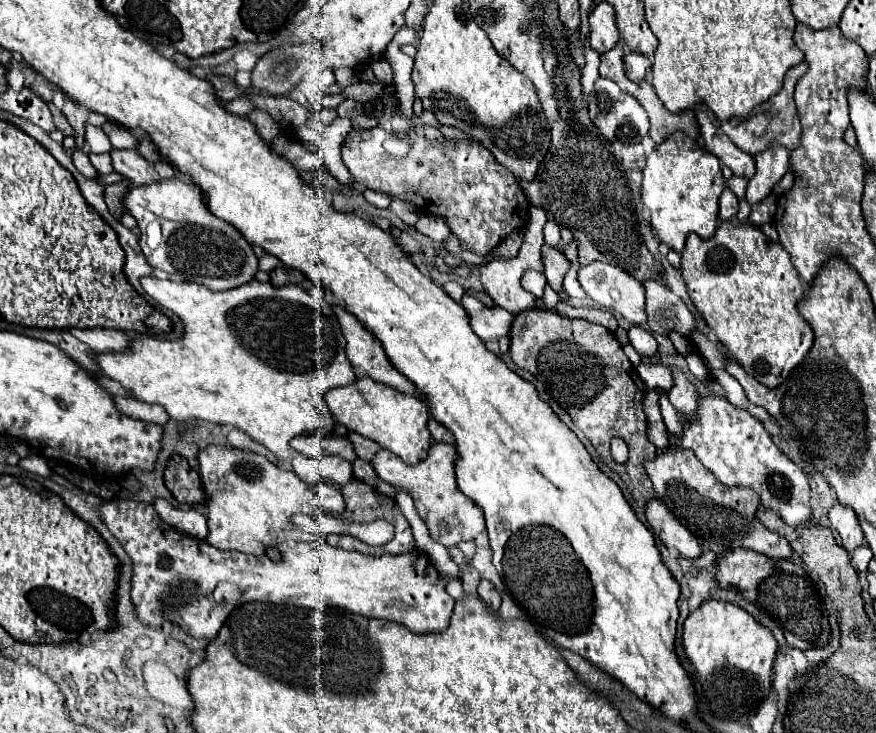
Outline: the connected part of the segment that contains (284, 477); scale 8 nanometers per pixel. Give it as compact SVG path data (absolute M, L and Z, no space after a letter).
M209 445L199 453L199 475L207 495L207 543L217 549L235 549L241 553L263 555L267 547L295 539L289 517L295 513L315 513L305 491L309 485L293 471L267 461L263 455L237 451L233 447Z

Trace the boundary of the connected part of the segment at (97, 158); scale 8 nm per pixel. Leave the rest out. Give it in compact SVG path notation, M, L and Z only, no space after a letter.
M89 153L89 159L91 159L91 165L93 165L99 173L103 173L103 175L113 173L113 165L111 165L111 157L109 157L109 153L101 153L101 155Z

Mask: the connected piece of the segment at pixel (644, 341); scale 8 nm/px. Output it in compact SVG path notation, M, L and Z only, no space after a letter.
M631 327L631 329L629 329L629 341L631 341L631 345L637 349L639 355L651 357L651 355L655 355L655 351L657 351L657 341L655 341L655 337L651 335L651 331L647 331L647 329L643 329L643 327Z

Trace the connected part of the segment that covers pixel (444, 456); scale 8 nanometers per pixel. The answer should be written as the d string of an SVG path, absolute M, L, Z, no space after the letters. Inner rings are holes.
M433 443L429 447L427 459L423 459L417 465L407 465L391 451L379 449L375 453L371 465L373 465L375 473L379 475L379 479L383 479L385 483L389 483L393 487L405 489L413 497L415 507L417 507L421 519L427 523L429 535L433 541L437 541L445 547L451 547L451 545L457 545L461 541L471 541L481 531L485 531L485 519L483 519L481 507L457 489L457 483L455 483L455 447L453 445Z

